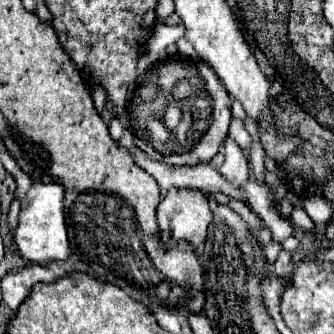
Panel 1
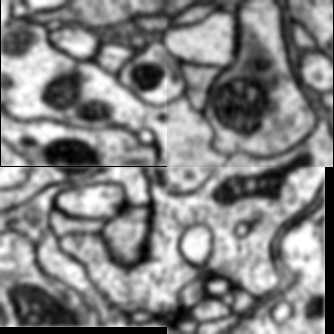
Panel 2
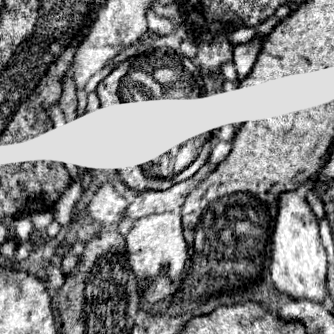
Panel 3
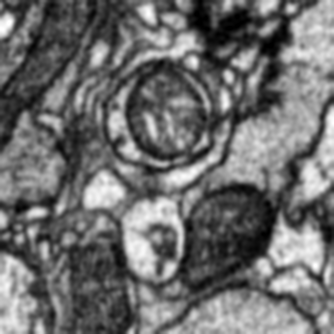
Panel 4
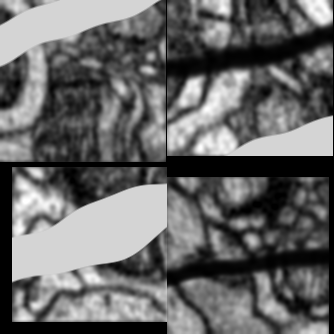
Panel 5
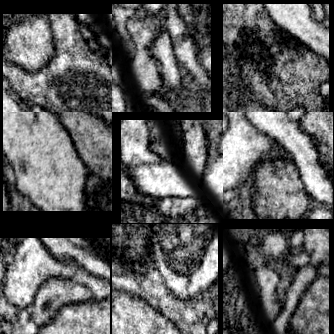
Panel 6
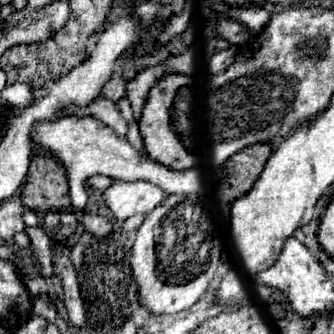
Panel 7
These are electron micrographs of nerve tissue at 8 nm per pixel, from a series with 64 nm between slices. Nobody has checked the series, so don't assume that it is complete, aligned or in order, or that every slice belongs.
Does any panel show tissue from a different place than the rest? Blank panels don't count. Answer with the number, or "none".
2

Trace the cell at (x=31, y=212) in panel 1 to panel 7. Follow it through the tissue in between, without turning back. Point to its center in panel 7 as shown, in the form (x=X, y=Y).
(x=298, y=275)

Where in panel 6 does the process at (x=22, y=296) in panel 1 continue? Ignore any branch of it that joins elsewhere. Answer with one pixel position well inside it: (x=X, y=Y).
(x=56, y=294)

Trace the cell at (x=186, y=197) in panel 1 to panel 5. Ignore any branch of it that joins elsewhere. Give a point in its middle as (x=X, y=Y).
(x=14, y=71)

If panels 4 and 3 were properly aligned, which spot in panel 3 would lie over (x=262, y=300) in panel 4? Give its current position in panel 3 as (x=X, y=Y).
(x=269, y=328)

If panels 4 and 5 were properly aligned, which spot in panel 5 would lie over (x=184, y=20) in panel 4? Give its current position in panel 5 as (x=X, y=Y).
(x=310, y=196)

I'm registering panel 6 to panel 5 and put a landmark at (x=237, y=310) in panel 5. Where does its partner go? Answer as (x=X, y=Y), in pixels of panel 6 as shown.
(x=104, y=130)

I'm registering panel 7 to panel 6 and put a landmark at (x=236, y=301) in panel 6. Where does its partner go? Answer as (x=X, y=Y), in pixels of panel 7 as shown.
(x=121, y=304)

